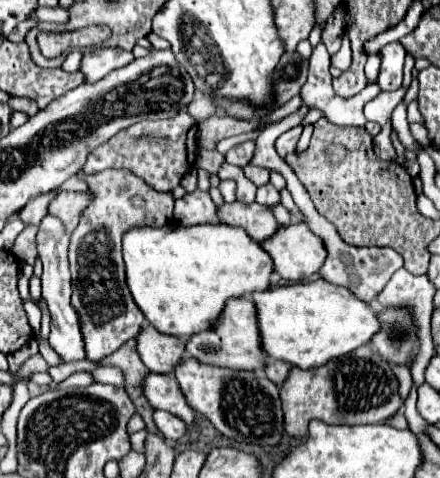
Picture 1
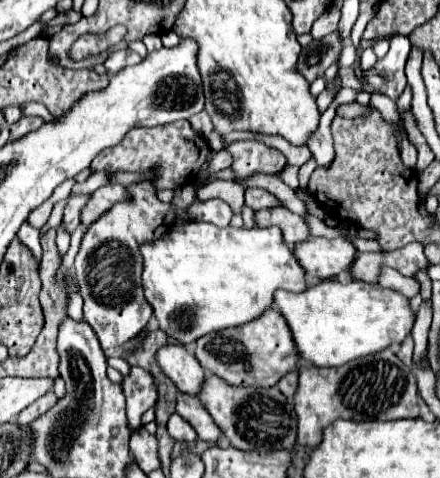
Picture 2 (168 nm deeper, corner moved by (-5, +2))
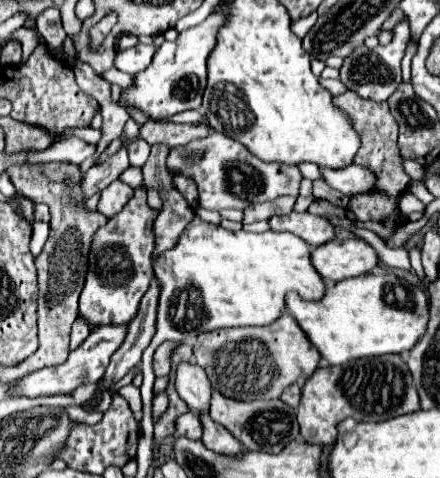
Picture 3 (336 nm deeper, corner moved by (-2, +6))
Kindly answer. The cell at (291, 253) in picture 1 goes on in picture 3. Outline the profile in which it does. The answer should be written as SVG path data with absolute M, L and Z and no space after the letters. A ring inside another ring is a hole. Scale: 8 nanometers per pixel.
M335 238L311 254L315 270L333 282L369 274L377 264L377 252L363 240L357 238Z

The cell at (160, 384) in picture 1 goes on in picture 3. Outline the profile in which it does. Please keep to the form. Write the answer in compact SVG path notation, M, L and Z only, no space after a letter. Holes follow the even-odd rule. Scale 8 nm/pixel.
M201 414L199 418L201 418L201 424L203 424L201 442L209 450L213 450L217 454L223 454L223 456L235 456L235 454L243 454L245 452L243 446L239 444L239 440L235 440L235 436L229 430L225 430L221 424L213 422L209 418L209 414Z

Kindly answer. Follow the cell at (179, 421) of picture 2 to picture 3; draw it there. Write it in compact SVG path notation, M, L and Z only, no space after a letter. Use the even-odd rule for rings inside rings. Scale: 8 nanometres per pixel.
M187 412L183 416L177 418L177 430L175 434L191 438L191 440L201 440L203 436L203 428L201 428L201 420L195 412Z

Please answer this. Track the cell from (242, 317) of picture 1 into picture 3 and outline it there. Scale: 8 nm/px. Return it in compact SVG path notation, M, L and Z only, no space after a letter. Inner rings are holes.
M285 312L273 324L261 328L223 328L215 332L205 332L203 336L197 336L197 342L193 346L193 356L195 362L207 372L213 390L221 392L231 400L243 400L243 402L279 398L287 386L299 380L301 374L303 378L309 378L317 370L321 360L319 350L309 342L307 334L299 328L297 320L289 312Z

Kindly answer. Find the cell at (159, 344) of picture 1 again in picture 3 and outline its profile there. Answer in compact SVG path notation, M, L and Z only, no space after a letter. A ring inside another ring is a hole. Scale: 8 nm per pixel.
M179 364L175 386L191 412L209 412L209 400L213 390L203 368L199 368L197 364Z

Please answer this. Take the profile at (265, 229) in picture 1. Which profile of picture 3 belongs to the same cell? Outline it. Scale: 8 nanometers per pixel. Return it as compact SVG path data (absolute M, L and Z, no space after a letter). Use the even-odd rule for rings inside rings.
M291 212L289 216L273 216L269 224L275 232L291 232L303 238L311 248L327 244L335 238L335 230L325 218L309 212L303 212L303 214Z

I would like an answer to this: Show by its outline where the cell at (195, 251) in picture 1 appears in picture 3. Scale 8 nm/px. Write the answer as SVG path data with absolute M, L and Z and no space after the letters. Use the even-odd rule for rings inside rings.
M197 214L173 250L155 260L161 284L157 334L149 344L153 352L165 340L189 342L201 332L229 326L265 326L275 322L285 308L285 294L297 290L305 300L321 300L323 278L311 264L311 246L289 232L229 232L203 222Z

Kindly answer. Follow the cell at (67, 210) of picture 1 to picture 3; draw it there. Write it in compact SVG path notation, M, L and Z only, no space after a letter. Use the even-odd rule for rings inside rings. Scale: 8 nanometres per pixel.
M115 180L111 186L107 186L101 192L101 200L99 200L97 210L103 212L107 218L111 218L123 210L123 206L127 204L127 200L131 200L131 196L133 196L133 188L123 184L121 180Z

